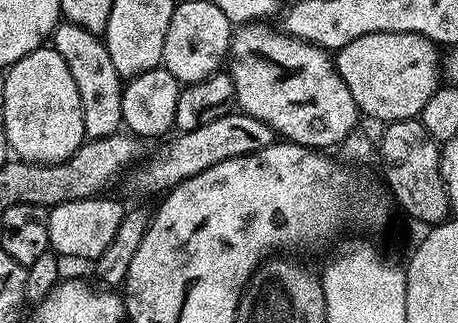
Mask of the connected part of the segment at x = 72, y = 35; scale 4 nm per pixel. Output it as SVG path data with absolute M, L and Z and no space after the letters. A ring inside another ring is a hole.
M61 21L57 23L50 36L50 46L66 61L70 74L74 76L74 85L78 85L78 97L82 97L82 121L84 134L88 139L101 139L117 134L124 127L122 117L122 77L110 61L101 36L90 33L74 23Z

